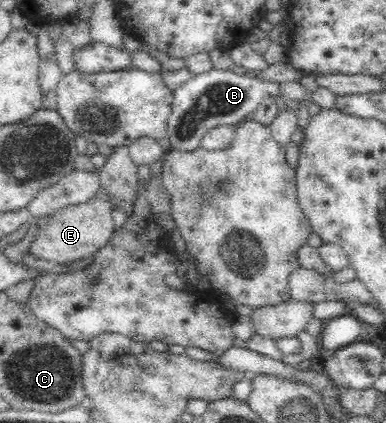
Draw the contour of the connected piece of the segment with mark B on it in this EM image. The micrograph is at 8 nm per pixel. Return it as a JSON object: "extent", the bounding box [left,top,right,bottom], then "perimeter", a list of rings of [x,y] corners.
{"extent":[167,69,278,152],"perimeter":[[[212,69],[207,73],[192,75],[189,80],[181,84],[173,92],[172,112],[167,121],[167,138],[171,145],[170,149],[182,152],[194,152],[194,150],[198,150],[204,136],[210,130],[222,125],[238,126],[238,124],[247,120],[253,114],[253,111],[260,105],[263,97],[266,97],[267,94],[277,97],[278,85],[278,83],[258,79],[252,73],[245,72],[244,75],[240,75],[228,69]]]}

